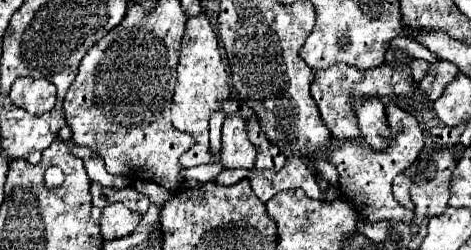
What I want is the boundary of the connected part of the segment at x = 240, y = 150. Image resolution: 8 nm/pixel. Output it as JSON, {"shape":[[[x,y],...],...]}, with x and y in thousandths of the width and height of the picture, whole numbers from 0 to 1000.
{"shape":[[[503,460],[478,468],[469,652],[478,676],[537,676],[546,628],[541,580],[524,556],[520,484]]]}

